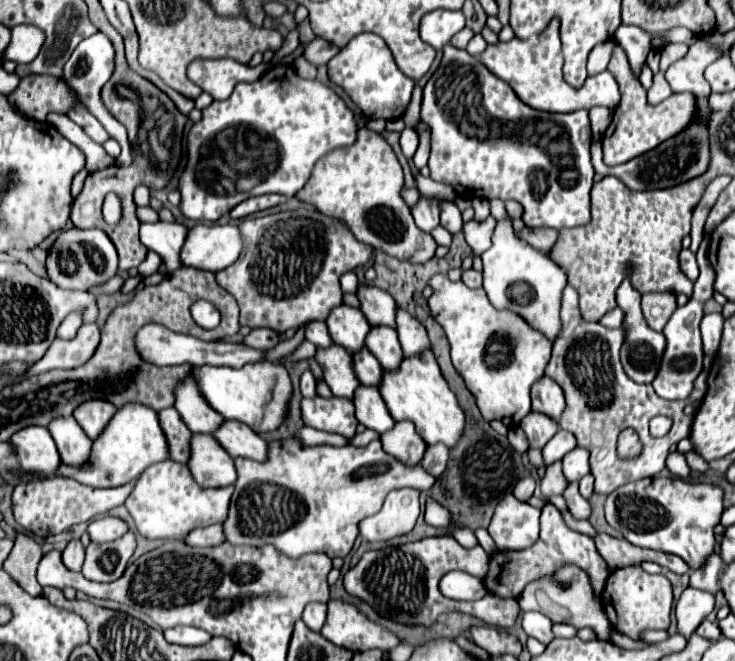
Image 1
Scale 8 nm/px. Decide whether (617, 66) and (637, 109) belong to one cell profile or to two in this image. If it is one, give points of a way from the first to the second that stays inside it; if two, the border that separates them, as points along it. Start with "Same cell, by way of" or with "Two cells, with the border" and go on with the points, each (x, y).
Same cell, by way of (632, 88)

